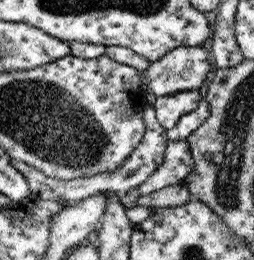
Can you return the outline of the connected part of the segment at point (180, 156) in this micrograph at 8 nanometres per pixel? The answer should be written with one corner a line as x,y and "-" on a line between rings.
171,135
164,159
158,165
158,168
139,185
139,194
144,197
148,193
153,193
175,184
183,185
183,180
189,174
192,174
193,170
194,161
188,138
178,140

